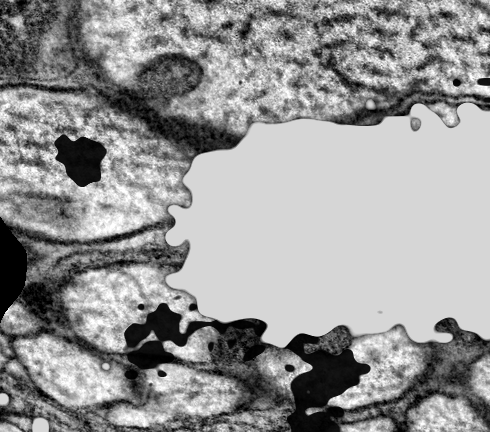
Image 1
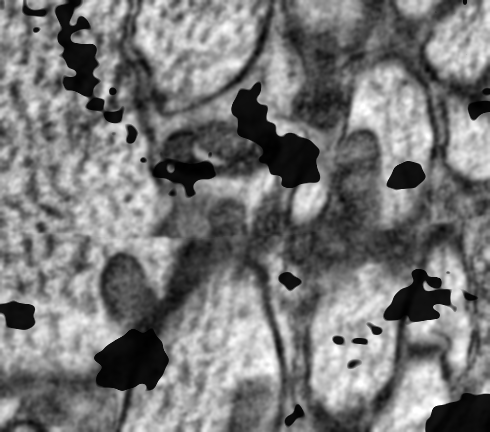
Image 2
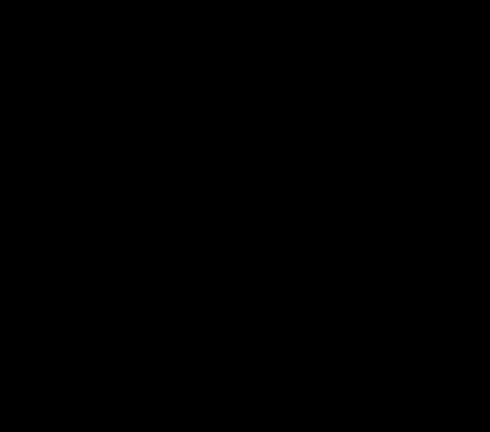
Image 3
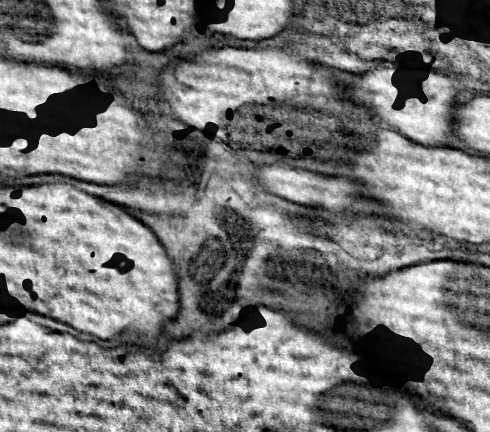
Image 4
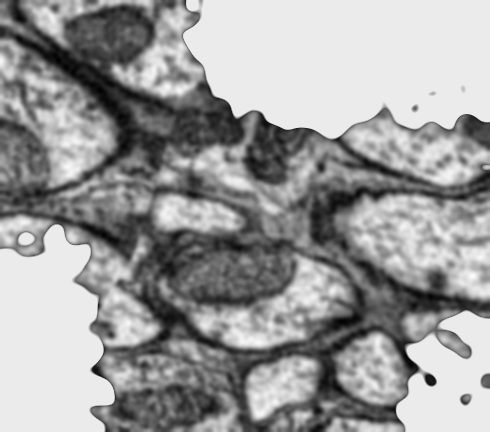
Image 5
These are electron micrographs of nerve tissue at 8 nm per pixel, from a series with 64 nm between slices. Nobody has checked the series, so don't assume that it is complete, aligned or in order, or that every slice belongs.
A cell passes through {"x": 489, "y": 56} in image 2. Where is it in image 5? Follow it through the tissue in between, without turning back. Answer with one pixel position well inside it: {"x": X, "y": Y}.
{"x": 370, "y": 366}

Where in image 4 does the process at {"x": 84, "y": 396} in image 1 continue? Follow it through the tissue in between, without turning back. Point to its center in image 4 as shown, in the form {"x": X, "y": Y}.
{"x": 485, "y": 124}

